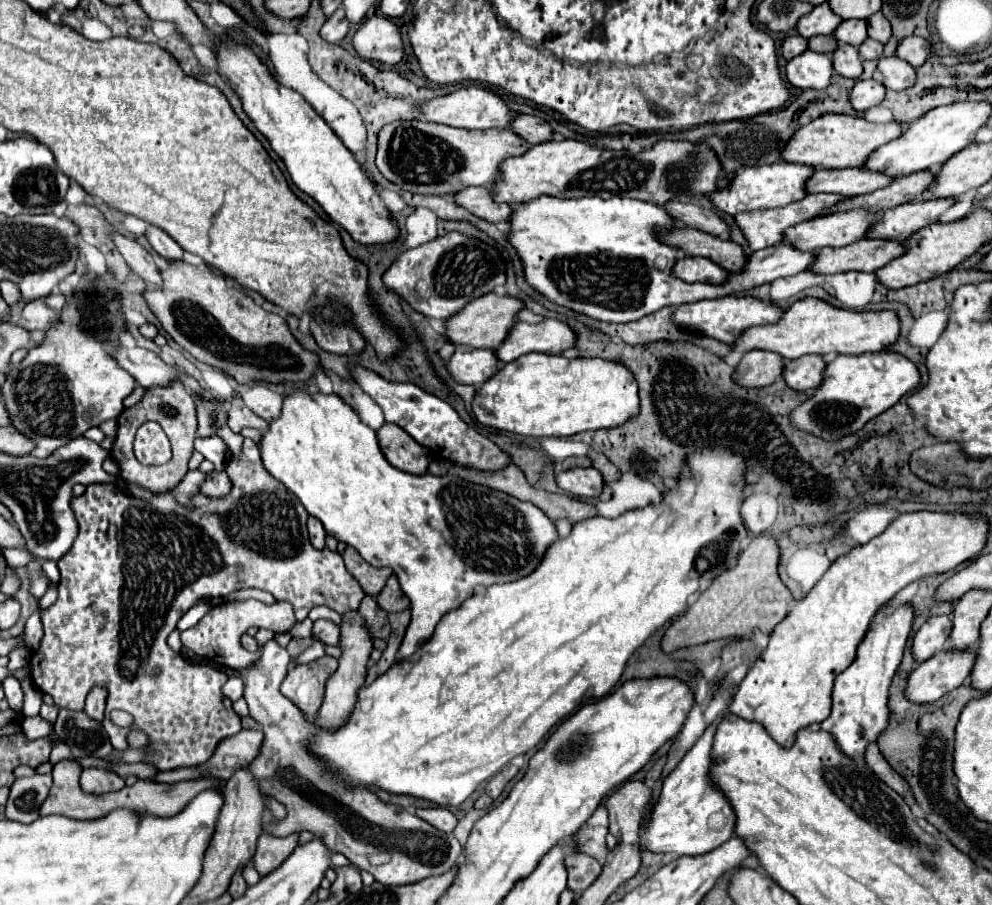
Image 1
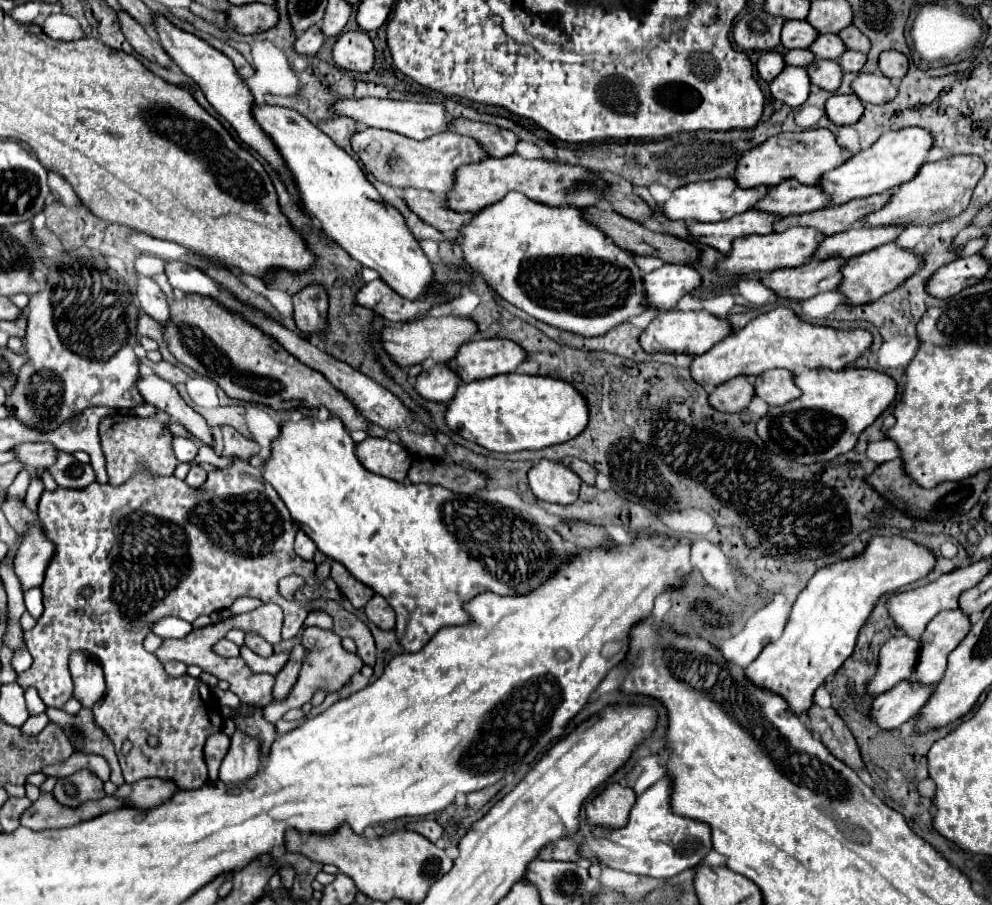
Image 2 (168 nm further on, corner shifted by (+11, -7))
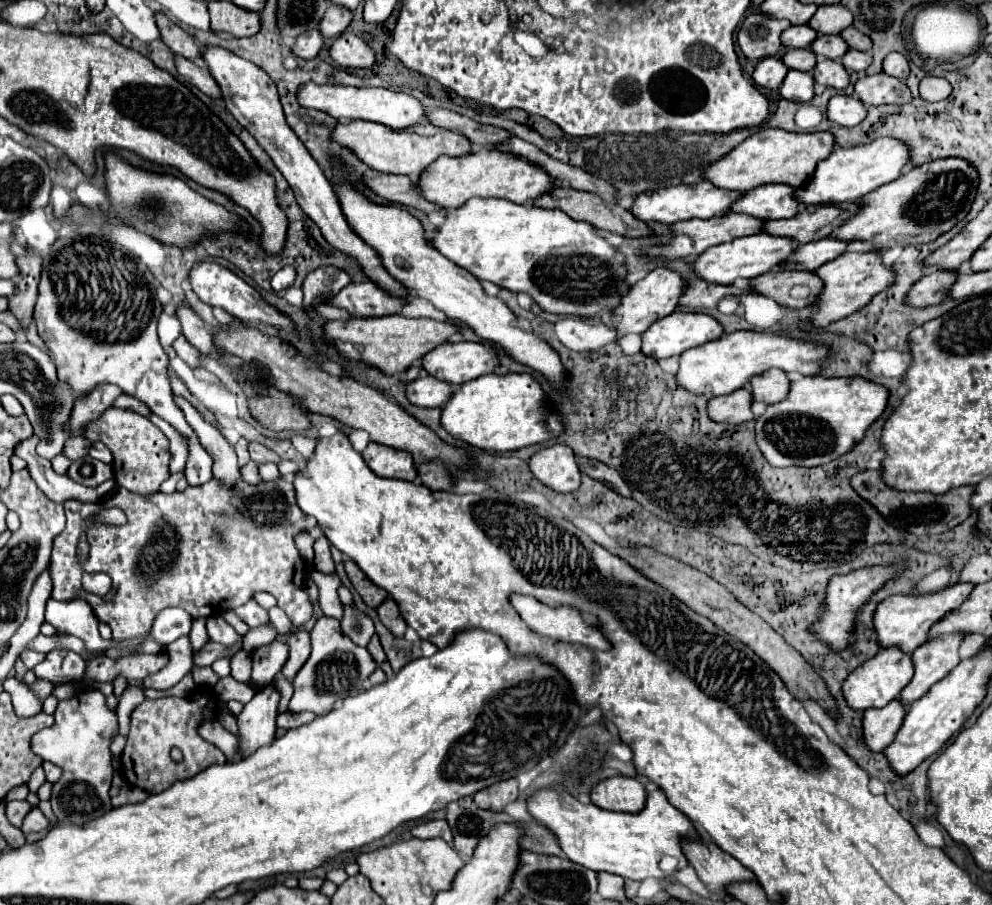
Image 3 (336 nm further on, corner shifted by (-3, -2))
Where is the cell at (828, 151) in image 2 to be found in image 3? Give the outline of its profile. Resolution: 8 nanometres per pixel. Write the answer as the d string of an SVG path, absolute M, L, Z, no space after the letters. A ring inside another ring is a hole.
M764 128L758 134L750 136L738 150L732 150L726 154L726 158L720 158L710 170L706 170L706 178L714 182L714 186L736 190L736 192L748 192L756 186L770 184L770 182L782 182L790 184L794 188L804 186L814 174L814 166L820 160L826 160L830 152L834 150L834 134L830 132L786 132L786 130L774 130Z

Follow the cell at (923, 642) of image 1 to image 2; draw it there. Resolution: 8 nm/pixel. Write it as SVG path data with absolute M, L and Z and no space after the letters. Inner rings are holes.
M906 635L888 639L880 649L876 673L866 683L868 695L876 697L880 693L886 693L900 681L906 681L912 675L912 667L916 665L918 649L920 649L920 641L910 639Z

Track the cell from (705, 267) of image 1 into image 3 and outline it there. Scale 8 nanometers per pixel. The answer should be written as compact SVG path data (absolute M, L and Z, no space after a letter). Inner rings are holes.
M656 268L646 278L638 280L632 286L630 294L626 294L626 298L622 298L622 306L618 306L618 310L614 310L614 314L618 314L622 318L620 324L616 326L618 338L624 336L624 334L630 334L630 332L642 334L658 318L664 318L664 316L672 314L676 310L680 298L684 296L686 288L688 288L688 282L678 272L674 272L670 268Z

